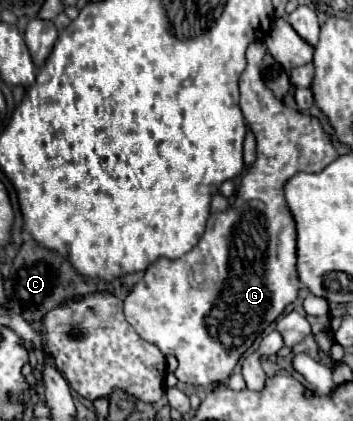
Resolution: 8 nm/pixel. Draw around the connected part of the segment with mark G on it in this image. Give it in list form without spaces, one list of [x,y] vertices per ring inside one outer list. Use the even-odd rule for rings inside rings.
[[[253,42],[253,44],[249,44],[249,48],[247,48],[247,66],[245,66],[245,70],[243,70],[243,74],[241,74],[241,78],[239,78],[241,110],[243,110],[243,116],[245,116],[247,124],[251,126],[251,130],[253,130],[253,134],[255,134],[255,140],[257,140],[257,160],[247,168],[247,172],[245,172],[245,176],[243,176],[243,180],[241,180],[241,186],[239,186],[239,190],[237,190],[237,194],[235,194],[235,202],[233,202],[231,208],[227,208],[225,212],[217,212],[217,214],[211,214],[211,216],[209,216],[207,230],[205,230],[205,234],[201,236],[199,244],[197,244],[191,252],[187,252],[185,256],[181,256],[179,260],[161,258],[161,260],[157,260],[155,264],[151,264],[151,266],[145,270],[143,280],[137,282],[137,284],[133,286],[133,290],[129,292],[129,296],[125,298],[125,308],[123,308],[123,310],[125,310],[127,322],[135,328],[135,332],[137,332],[143,340],[155,344],[165,356],[169,356],[169,354],[177,356],[179,366],[177,366],[177,370],[175,370],[175,376],[177,376],[181,382],[195,384],[195,386],[223,384],[223,382],[231,376],[233,368],[237,366],[237,362],[239,362],[239,358],[245,354],[245,350],[255,342],[255,338],[285,310],[287,304],[291,304],[291,302],[297,298],[299,288],[301,288],[301,282],[299,282],[297,270],[295,270],[295,260],[297,260],[297,258],[295,258],[295,224],[293,224],[293,218],[291,218],[289,208],[287,208],[285,198],[283,198],[283,184],[285,184],[293,174],[297,174],[297,172],[301,172],[301,170],[303,170],[303,172],[321,172],[327,164],[331,164],[331,162],[337,158],[337,150],[335,150],[335,146],[331,144],[329,136],[323,132],[319,120],[317,120],[317,118],[311,118],[311,116],[303,116],[301,112],[297,112],[297,110],[293,110],[293,108],[287,108],[287,106],[285,106],[281,100],[277,100],[277,98],[273,96],[273,92],[263,84],[261,74],[259,74],[259,68],[261,68],[261,60],[263,60],[265,52],[267,52],[267,48],[265,48],[263,42]],[[231,244],[239,244],[239,258],[237,258],[237,256],[231,258]],[[219,338],[231,340],[231,346],[225,348],[225,344],[223,344]]]

